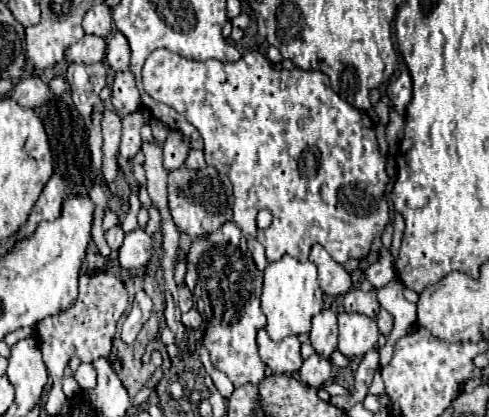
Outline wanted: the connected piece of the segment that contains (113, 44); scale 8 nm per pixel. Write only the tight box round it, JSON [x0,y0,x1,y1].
[106,32,130,70]

